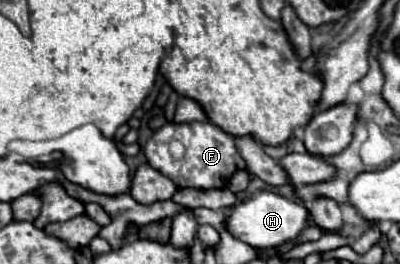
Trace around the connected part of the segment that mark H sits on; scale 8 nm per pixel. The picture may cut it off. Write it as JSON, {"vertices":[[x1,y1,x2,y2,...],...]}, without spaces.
{"vertices":[[263,190,249,198,247,202,239,202,233,206,233,214,227,220,227,230,243,240,245,244,253,248,275,248,281,244,295,244,299,240,299,234,311,226,311,214,307,212,305,206,279,196,275,192]]}

